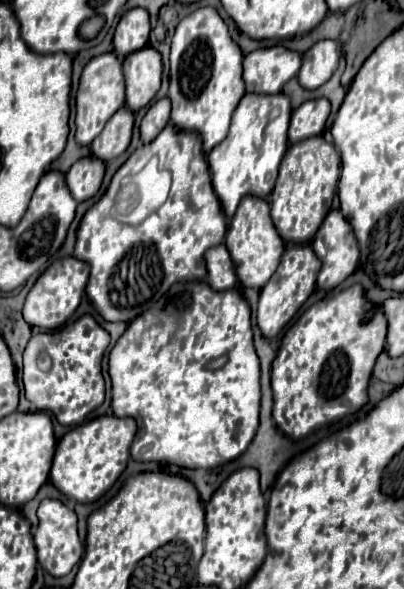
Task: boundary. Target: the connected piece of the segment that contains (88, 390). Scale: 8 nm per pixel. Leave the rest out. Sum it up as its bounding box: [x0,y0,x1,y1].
[23,314,109,426]

